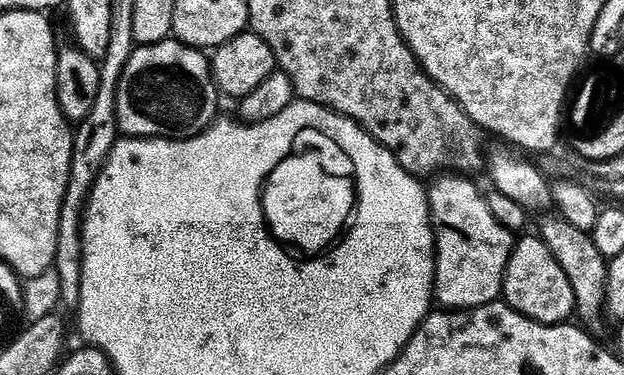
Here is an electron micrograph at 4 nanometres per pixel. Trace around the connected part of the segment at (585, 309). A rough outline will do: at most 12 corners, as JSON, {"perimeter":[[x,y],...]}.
{"perimeter":[[561,218],[537,229],[584,325],[604,319],[608,261]]}

